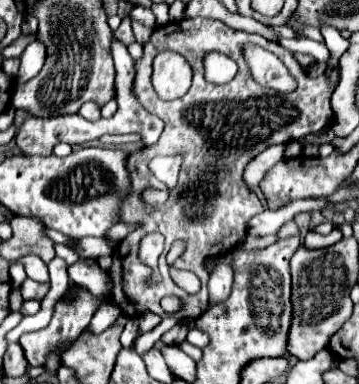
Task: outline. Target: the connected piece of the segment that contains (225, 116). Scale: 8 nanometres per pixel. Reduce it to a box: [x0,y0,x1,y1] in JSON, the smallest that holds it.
[19,16,333,366]

